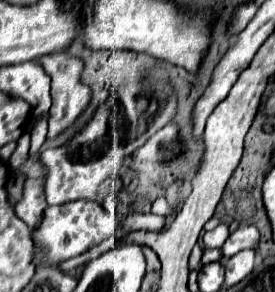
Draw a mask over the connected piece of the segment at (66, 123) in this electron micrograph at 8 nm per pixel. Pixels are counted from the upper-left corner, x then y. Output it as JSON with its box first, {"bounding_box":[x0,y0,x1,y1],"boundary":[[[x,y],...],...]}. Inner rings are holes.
{"bounding_box":[42,51,90,139],"boundary":[[[70,51],[48,55],[42,59],[44,71],[52,79],[52,109],[48,139],[68,129],[90,101],[90,89],[82,85],[82,61]]]}

